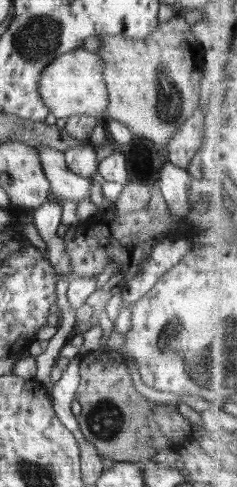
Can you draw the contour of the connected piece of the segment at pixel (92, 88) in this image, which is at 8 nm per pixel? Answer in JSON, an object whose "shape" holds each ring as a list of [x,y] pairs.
{"shape":[[[80,47],[66,54],[58,55],[46,65],[38,81],[40,100],[56,118],[67,119],[73,115],[96,117],[99,121],[108,121],[108,95],[104,75],[104,59],[97,54]]]}

